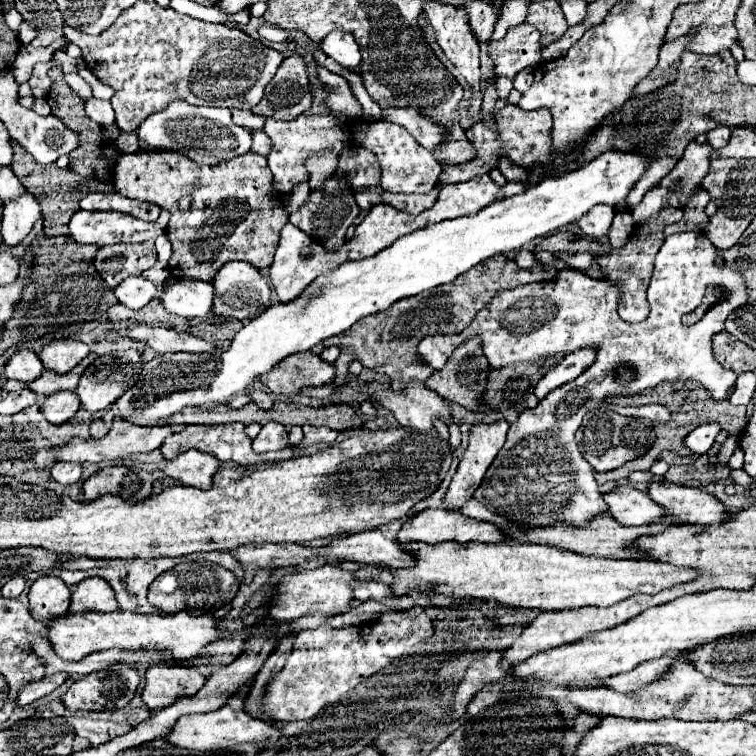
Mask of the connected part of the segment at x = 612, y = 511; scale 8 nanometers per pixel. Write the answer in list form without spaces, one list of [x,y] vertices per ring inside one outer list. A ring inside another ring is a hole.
[[[617,485],[613,491],[603,495],[607,503],[607,513],[619,525],[651,525],[663,519],[663,511],[651,503],[651,497],[645,491],[639,491],[629,485]]]

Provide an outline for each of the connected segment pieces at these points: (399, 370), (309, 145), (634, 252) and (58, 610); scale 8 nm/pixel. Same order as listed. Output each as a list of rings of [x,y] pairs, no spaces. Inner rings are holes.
[[[497,254],[483,263],[479,267],[473,267],[471,271],[459,275],[455,283],[447,283],[443,287],[435,287],[435,291],[423,291],[423,295],[415,295],[415,299],[401,299],[391,307],[391,311],[383,315],[373,315],[371,319],[365,319],[365,323],[355,323],[351,331],[345,331],[343,335],[325,339],[323,345],[337,345],[341,349],[339,359],[335,361],[337,369],[337,379],[335,387],[317,387],[315,391],[301,391],[301,395],[309,395],[315,399],[325,399],[333,391],[345,385],[347,373],[349,373],[349,363],[353,359],[359,359],[365,367],[383,373],[391,379],[391,387],[401,389],[411,381],[427,381],[427,377],[433,373],[433,369],[427,363],[421,363],[417,345],[423,337],[427,335],[455,335],[463,331],[473,317],[491,301],[491,295],[495,295],[497,289],[507,289],[507,287],[519,287],[527,285],[533,281],[549,281],[553,279],[557,269],[553,265],[533,265],[531,269],[519,269],[515,261],[507,259],[503,254]],[[353,337],[371,337],[371,339],[353,339]]]
[[[299,115],[295,121],[275,121],[267,119],[263,127],[273,143],[269,153],[269,169],[273,171],[273,195],[289,195],[299,183],[309,181],[309,173],[305,169],[305,159],[309,153],[323,151],[323,149],[335,149],[335,153],[341,153],[349,141],[349,131],[343,121],[339,121],[335,115]]]
[[[663,207],[659,211],[661,217],[653,217],[653,219],[647,219],[645,223],[641,225],[635,225],[633,233],[629,235],[627,243],[621,247],[621,249],[611,249],[609,253],[603,253],[597,257],[597,263],[605,275],[605,279],[619,287],[621,291],[621,303],[619,303],[619,317],[627,323],[635,323],[635,321],[643,321],[647,319],[649,315],[649,303],[647,303],[647,287],[649,287],[649,279],[651,279],[651,273],[653,273],[653,261],[655,261],[655,255],[657,251],[661,249],[663,241],[665,241],[665,227],[671,225],[671,223],[677,223],[683,215],[681,209],[677,207]]]
[[[39,577],[29,591],[29,609],[33,619],[47,623],[55,615],[65,615],[71,603],[69,585],[59,577]]]

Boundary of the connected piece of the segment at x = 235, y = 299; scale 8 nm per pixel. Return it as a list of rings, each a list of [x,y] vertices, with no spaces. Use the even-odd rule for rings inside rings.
[[[243,261],[225,263],[215,273],[215,279],[211,283],[215,287],[215,303],[211,307],[211,313],[217,317],[247,319],[271,301],[271,287],[267,285],[267,279],[251,263],[243,263]]]

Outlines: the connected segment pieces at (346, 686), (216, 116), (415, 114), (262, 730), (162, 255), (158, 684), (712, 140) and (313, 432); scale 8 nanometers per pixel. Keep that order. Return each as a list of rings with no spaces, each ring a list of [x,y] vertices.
[[[405,611],[381,615],[373,627],[371,625],[349,625],[335,629],[323,625],[315,631],[303,631],[295,639],[295,649],[281,673],[273,677],[263,695],[265,714],[275,721],[305,721],[313,719],[327,703],[339,701],[349,689],[365,681],[365,677],[375,675],[391,661],[399,659],[405,647],[411,643],[423,643],[431,635],[433,623],[427,615],[411,619]]]
[[[177,99],[141,123],[139,143],[145,151],[177,151],[185,153],[195,163],[215,165],[247,153],[251,149],[251,133],[231,121],[229,109],[195,107]]]
[[[385,109],[383,119],[405,127],[415,137],[415,141],[429,151],[435,151],[435,147],[443,141],[443,135],[447,135],[447,129],[443,125],[419,115],[419,111],[415,109]]]
[[[223,705],[217,711],[201,713],[201,715],[183,715],[167,737],[163,737],[169,745],[177,749],[189,749],[189,751],[217,751],[227,749],[239,743],[263,743],[263,747],[273,745],[281,737],[281,727],[277,723],[267,725],[261,719],[253,719],[245,711],[233,711],[229,705]]]
[[[161,235],[159,239],[155,239],[155,247],[157,247],[157,255],[161,263],[167,263],[171,257],[171,243],[167,239],[167,235]]]
[[[159,663],[147,669],[141,697],[149,709],[163,709],[179,701],[179,697],[193,697],[203,683],[205,677],[199,673],[199,669]]]
[[[717,127],[713,131],[707,133],[707,143],[713,147],[713,149],[721,149],[729,143],[729,135],[731,135],[731,129],[729,127]]]
[[[304,425],[302,429],[305,431],[305,439],[301,441],[299,447],[309,447],[309,445],[317,445],[317,443],[331,445],[337,439],[337,433],[328,427]]]

